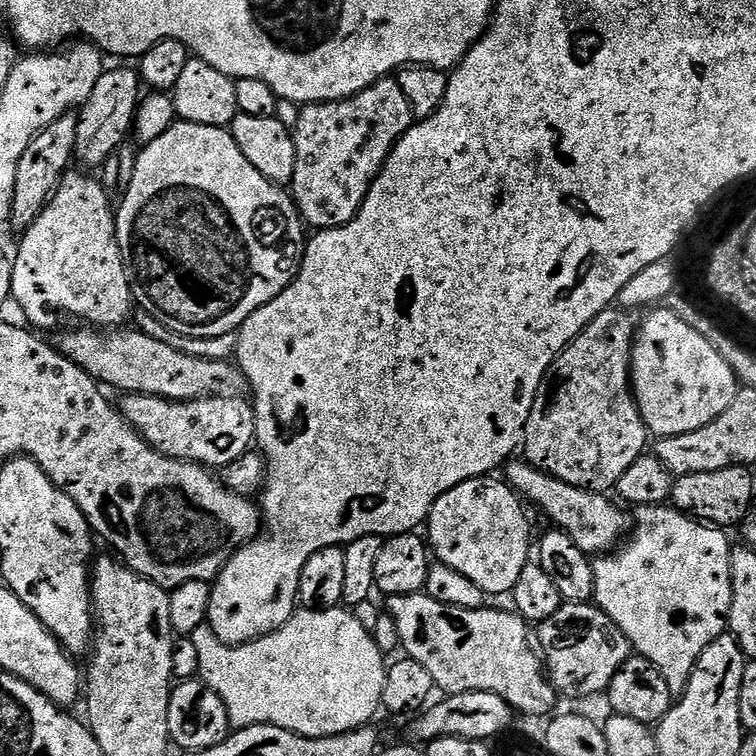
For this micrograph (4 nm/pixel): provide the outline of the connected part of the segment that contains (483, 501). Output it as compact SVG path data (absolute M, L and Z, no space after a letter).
M474 476L446 490L430 510L426 539L439 563L470 578L489 597L507 597L530 562L528 551L533 551L534 536L532 540L528 533L528 516L520 505L521 497L503 479L492 479L496 478Z

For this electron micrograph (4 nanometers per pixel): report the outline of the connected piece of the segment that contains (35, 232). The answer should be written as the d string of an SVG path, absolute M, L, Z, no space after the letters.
M69 170L64 173L60 179L60 186L52 194L52 199L49 200L47 206L40 211L40 217L32 223L31 226L19 237L20 249L17 250L16 256L12 260L12 294L11 299L14 304L24 311L24 316L29 320L27 323L33 329L41 330L40 328L52 328L59 322L61 312L64 316L77 316L80 322L87 322L92 326L120 326L124 319L131 317L134 312L134 301L132 299L132 291L128 285L128 271L124 268L124 259L120 253L118 246L118 238L116 237L116 218L114 215L114 204L108 201L108 192L95 180L92 176L83 176L80 172Z

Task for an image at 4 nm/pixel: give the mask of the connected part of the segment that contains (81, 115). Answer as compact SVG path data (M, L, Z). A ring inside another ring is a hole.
M109 67L98 78L98 86L94 86L94 94L85 102L78 112L78 138L74 153L77 161L96 168L104 164L120 148L124 139L129 139L132 122L136 118L136 110L142 99L142 81L139 71L132 68Z

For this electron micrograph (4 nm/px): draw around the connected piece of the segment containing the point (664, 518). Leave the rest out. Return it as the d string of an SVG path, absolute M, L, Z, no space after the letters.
M655 504L636 508L634 514L636 525L633 528L631 525L630 535L622 546L601 555L593 563L594 603L611 618L618 630L622 630L622 634L626 634L635 655L650 661L658 674L666 678L666 686L670 686L673 697L679 698L686 690L698 658L702 658L702 650L706 650L706 646L710 646L710 642L719 636L725 635L728 627L734 544L728 541L729 533L725 529L702 520L693 520L671 506Z

